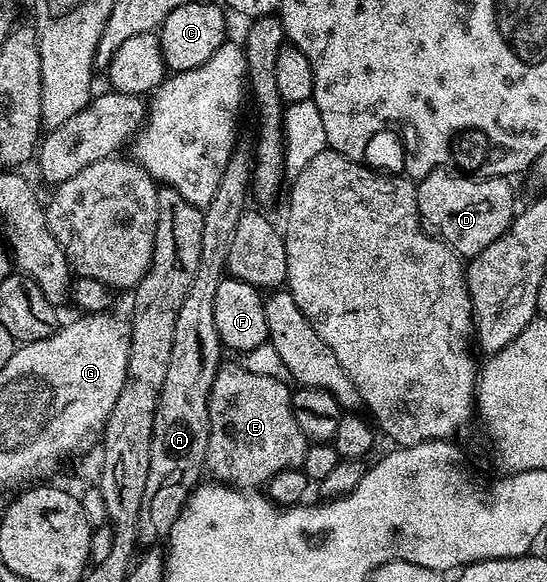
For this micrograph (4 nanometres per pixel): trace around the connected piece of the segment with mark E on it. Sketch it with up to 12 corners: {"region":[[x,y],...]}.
{"region":[[220,364],[205,466],[255,491],[302,469],[288,385]]}

